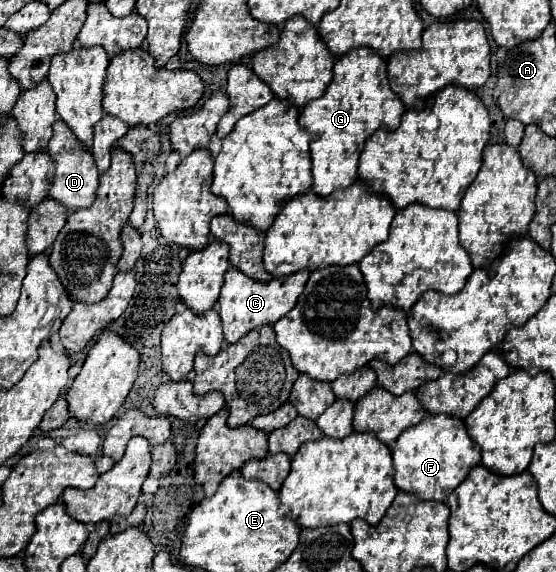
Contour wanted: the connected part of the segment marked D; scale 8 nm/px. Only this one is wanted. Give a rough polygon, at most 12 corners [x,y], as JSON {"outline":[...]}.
{"outline":[[54,124],[56,162],[48,198],[66,210],[92,206],[98,170],[64,126]]}

